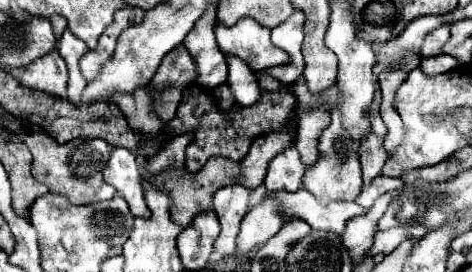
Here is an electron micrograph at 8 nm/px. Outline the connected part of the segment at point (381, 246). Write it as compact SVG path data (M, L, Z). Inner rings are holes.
M403 226L403 228L389 228L389 230L379 230L375 236L373 246L369 248L367 256L375 256L375 254L391 254L401 242L405 240L419 240L421 230L411 228L411 226Z

